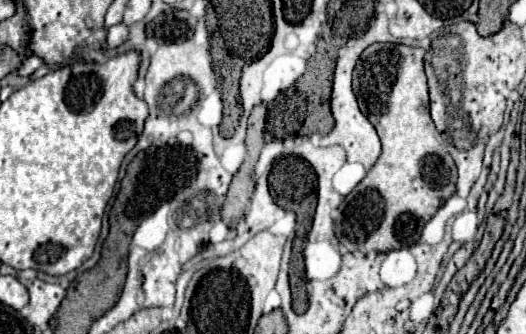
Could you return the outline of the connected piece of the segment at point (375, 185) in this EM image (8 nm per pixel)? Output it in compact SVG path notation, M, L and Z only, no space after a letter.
M372 44L368 46L354 70L354 94L360 110L376 128L382 140L382 154L370 168L366 178L344 198L340 204L342 222L336 230L338 240L350 250L368 252L390 252L406 248L418 242L424 224L436 214L436 210L456 192L456 166L448 154L444 140L432 124L429 112L429 93L424 76L424 50L408 48L402 44Z

